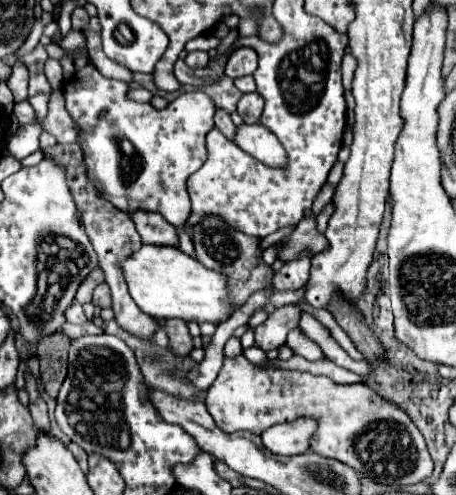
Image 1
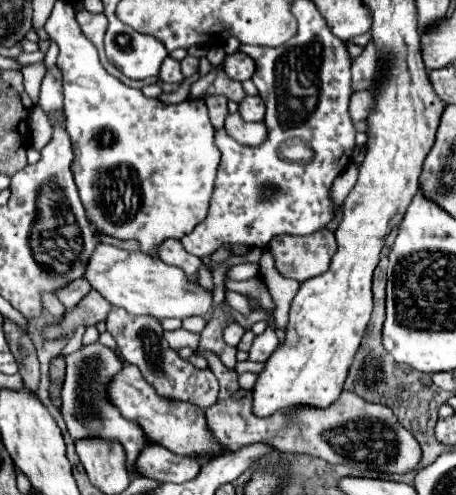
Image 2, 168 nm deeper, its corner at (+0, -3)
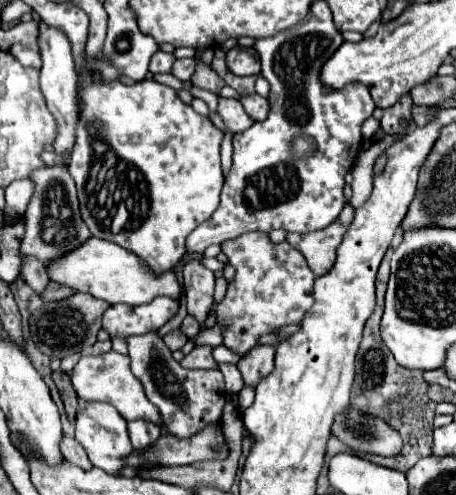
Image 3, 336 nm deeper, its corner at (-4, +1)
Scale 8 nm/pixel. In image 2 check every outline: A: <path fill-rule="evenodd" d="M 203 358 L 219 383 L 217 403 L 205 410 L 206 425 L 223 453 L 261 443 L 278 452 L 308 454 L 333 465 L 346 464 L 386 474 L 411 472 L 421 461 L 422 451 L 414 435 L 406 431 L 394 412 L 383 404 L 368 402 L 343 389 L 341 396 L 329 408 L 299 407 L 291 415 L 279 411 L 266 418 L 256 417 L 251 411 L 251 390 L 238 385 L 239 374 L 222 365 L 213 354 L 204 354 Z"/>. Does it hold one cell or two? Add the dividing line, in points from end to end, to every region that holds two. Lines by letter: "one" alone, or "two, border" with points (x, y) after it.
A: one

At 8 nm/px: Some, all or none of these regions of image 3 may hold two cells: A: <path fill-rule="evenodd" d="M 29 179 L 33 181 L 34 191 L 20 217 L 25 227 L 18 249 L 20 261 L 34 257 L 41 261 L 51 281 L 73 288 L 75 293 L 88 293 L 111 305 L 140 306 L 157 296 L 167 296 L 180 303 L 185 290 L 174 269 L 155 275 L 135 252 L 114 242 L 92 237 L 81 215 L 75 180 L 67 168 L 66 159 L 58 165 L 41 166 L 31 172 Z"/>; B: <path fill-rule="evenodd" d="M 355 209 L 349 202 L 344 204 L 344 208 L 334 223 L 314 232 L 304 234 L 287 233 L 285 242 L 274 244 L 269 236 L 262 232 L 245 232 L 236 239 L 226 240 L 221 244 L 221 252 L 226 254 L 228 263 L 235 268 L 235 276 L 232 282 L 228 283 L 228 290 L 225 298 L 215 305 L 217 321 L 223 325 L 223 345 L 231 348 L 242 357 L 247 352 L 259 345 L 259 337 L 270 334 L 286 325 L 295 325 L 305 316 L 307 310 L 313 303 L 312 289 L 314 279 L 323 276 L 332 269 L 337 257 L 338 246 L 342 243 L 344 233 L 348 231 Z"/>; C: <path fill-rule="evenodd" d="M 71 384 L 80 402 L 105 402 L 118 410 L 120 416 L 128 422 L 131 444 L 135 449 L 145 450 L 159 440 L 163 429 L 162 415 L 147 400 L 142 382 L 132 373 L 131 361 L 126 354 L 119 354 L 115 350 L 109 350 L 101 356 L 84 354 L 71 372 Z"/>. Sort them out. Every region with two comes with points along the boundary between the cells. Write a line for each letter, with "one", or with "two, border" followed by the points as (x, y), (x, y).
A: two, border (91, 237), (68, 252), (45, 267)
B: two, border (285, 242), (287, 241), (301, 254), (306, 265), (317, 276)
C: two, border (128, 422), (130, 420), (145, 419), (155, 423), (161, 429)

